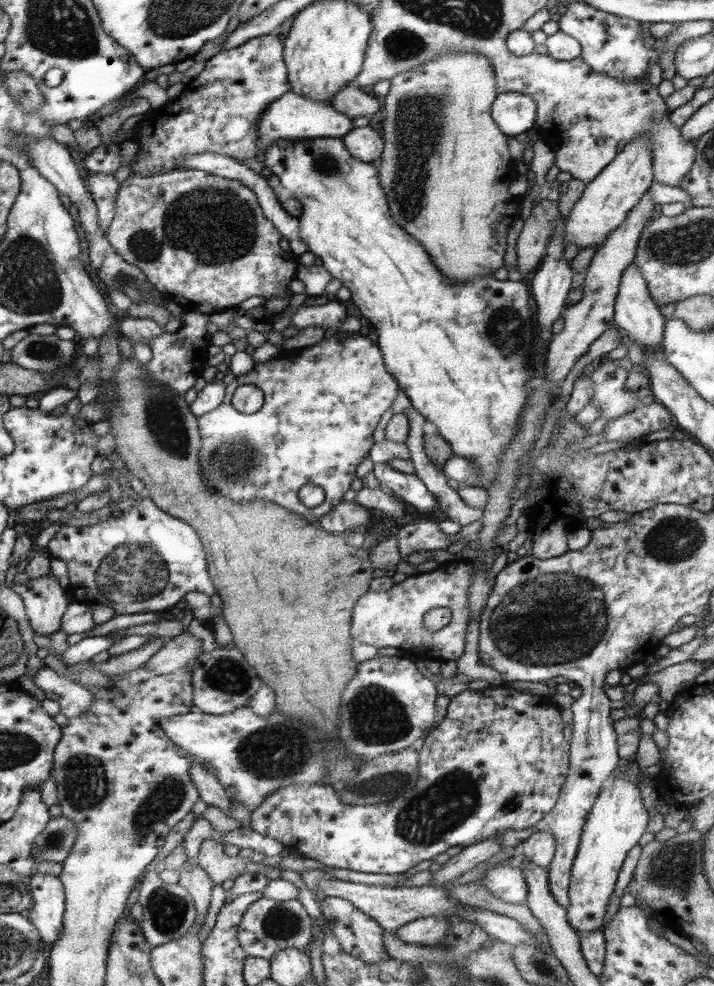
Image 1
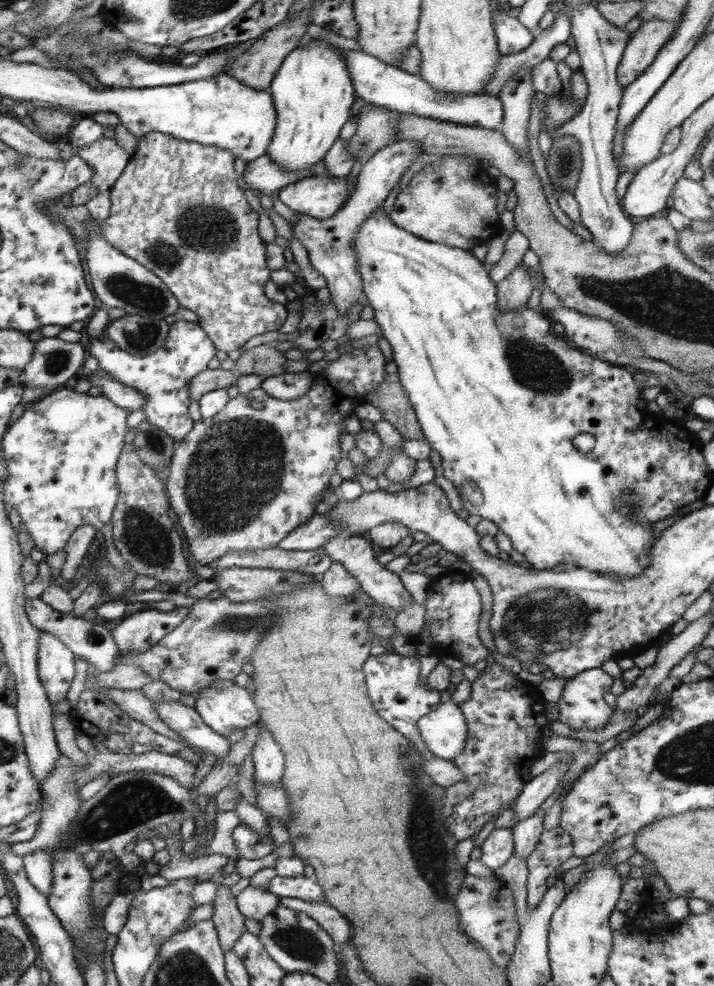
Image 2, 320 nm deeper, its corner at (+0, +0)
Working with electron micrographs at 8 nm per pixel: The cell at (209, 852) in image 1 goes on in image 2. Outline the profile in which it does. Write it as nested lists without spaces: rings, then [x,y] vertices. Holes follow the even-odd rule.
[[[218,885],[216,898],[212,903],[214,904],[214,914],[211,921],[220,934],[222,950],[230,950],[234,948],[237,940],[246,930],[245,916],[239,911],[236,897],[232,895],[230,886]]]

